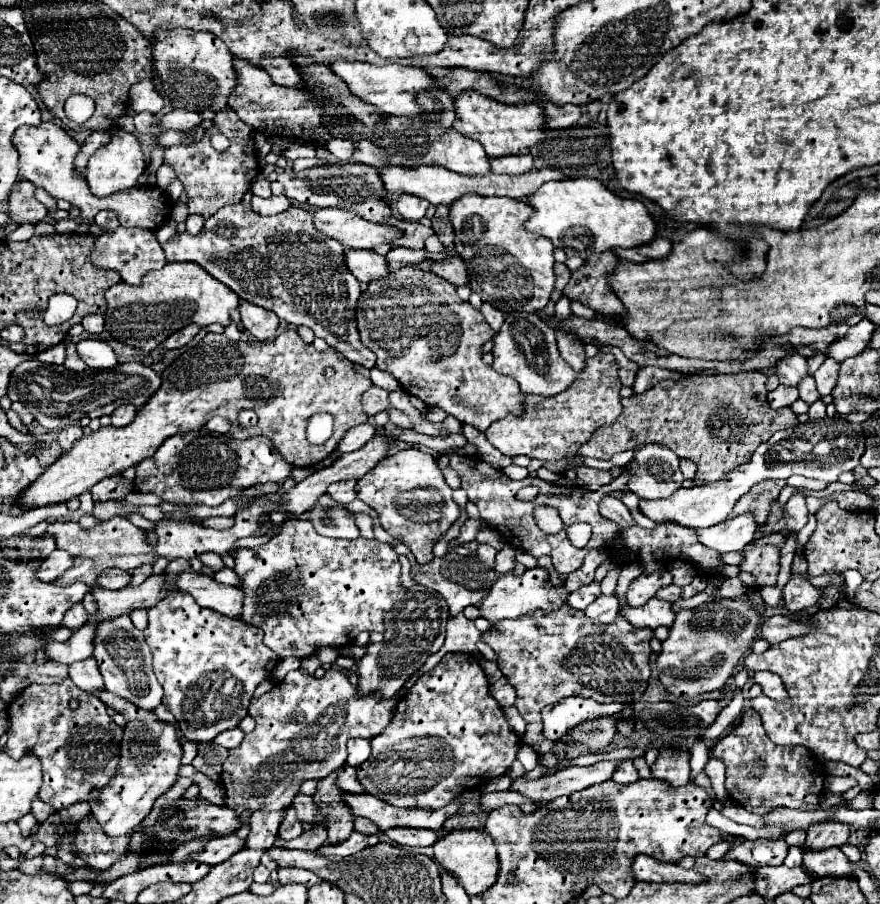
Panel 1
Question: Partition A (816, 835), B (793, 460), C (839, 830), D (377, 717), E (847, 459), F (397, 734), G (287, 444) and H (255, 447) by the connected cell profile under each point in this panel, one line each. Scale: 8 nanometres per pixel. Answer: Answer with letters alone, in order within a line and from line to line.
A C
B E
D
F
G
H

